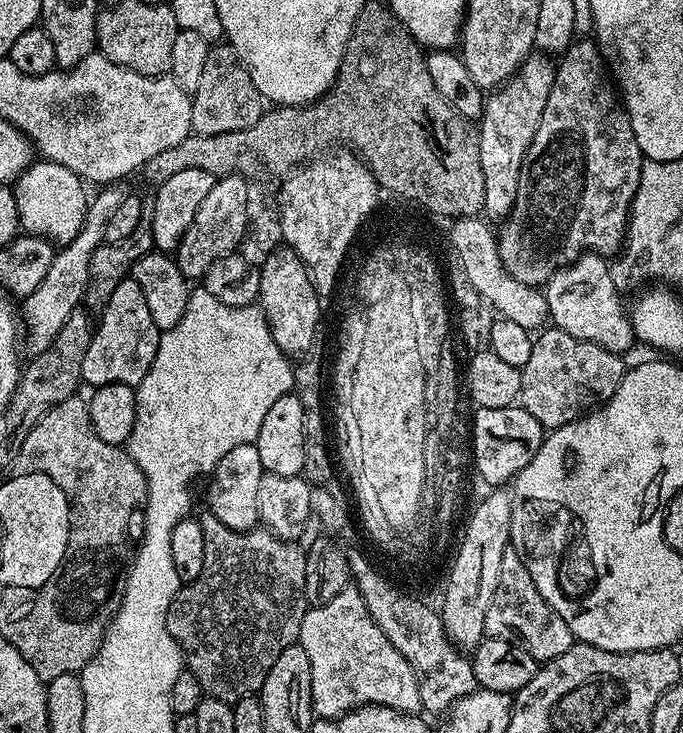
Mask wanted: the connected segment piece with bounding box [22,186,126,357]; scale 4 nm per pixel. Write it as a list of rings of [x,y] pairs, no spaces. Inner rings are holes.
[[[104,186],[97,192],[100,193],[96,197],[91,197],[81,232],[57,251],[46,278],[42,278],[42,286],[38,286],[38,290],[34,290],[34,294],[23,301],[22,324],[26,329],[26,352],[29,357],[42,354],[42,350],[46,350],[46,346],[50,346],[54,338],[58,338],[58,330],[62,330],[66,318],[70,318],[70,314],[81,307],[90,278],[92,255],[100,244],[105,243],[106,222],[110,222],[110,214],[114,214],[114,210],[122,206],[126,195],[125,189],[120,189],[120,186]]]

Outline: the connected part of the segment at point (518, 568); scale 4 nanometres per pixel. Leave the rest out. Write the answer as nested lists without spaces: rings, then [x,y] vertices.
[[[509,546],[506,554],[502,554],[502,571],[498,573],[498,587],[486,610],[484,635],[502,642],[514,642],[538,662],[547,662],[558,658],[558,654],[566,654],[574,643],[570,626],[566,626],[546,598],[538,594],[538,586],[534,586],[534,578],[530,578],[530,570],[526,570],[526,562],[515,547]]]

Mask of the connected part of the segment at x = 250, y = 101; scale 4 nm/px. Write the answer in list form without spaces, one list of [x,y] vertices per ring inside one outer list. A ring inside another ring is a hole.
[[[216,42],[206,54],[202,78],[192,97],[192,132],[197,136],[206,134],[230,134],[234,130],[246,130],[258,122],[266,111],[264,95],[254,86],[248,68],[227,42]]]

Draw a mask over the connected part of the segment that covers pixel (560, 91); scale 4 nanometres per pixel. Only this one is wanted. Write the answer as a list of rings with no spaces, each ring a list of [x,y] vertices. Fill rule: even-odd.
[[[577,39],[562,53],[556,64],[554,86],[550,86],[550,98],[546,98],[546,110],[542,110],[542,122],[538,122],[534,142],[530,142],[530,146],[526,150],[526,158],[522,162],[522,170],[518,178],[518,194],[514,198],[514,206],[503,221],[504,229],[498,232],[500,261],[509,275],[523,284],[543,286],[556,273],[557,268],[562,268],[564,265],[572,263],[573,260],[577,260],[586,250],[594,251],[605,258],[619,253],[623,249],[628,234],[628,218],[632,215],[634,196],[638,194],[638,182],[642,178],[644,161],[644,155],[638,146],[638,138],[634,138],[634,126],[630,126],[630,118],[624,108],[624,101],[610,75],[608,65],[604,63],[604,56],[600,53],[600,48],[596,45],[595,39]]]

